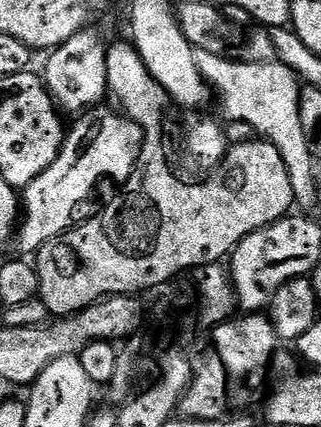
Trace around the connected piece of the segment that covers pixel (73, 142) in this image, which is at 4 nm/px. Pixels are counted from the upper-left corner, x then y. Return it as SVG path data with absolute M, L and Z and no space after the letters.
M103 108L86 110L72 129L70 126L57 159L22 190L17 245L19 241L20 247L31 253L27 255L38 254L45 243L95 216L100 203L114 197L117 187L126 185L134 173L144 134L122 112Z

